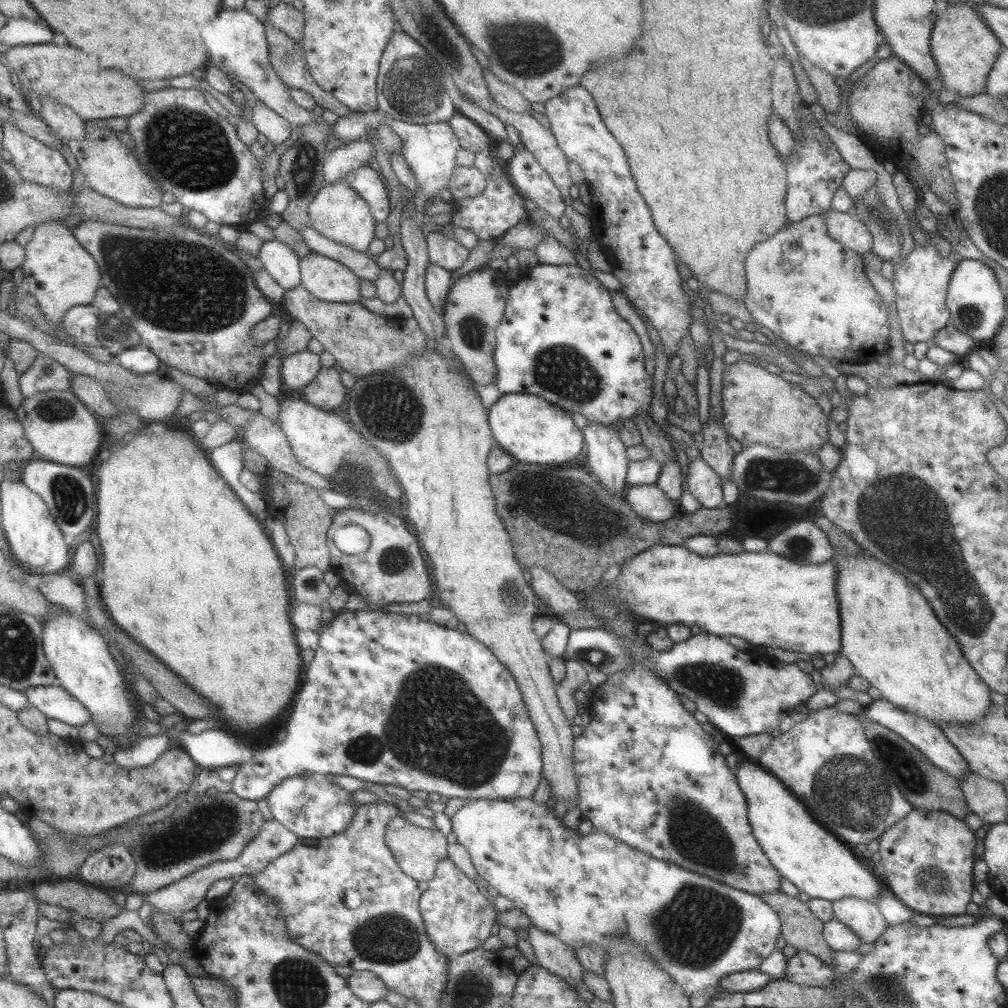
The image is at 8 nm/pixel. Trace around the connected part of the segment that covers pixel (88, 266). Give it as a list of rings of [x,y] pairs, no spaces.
[[[55,220],[39,223],[23,250],[25,261],[19,266],[23,270],[23,290],[40,306],[51,330],[72,306],[91,304],[101,286],[101,273],[95,260],[73,238],[69,228]]]

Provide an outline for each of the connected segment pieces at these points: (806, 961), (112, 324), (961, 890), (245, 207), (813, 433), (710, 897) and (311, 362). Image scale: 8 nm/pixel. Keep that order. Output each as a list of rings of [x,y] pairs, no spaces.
[[[797,951],[787,959],[783,978],[795,984],[821,987],[834,982],[834,972],[816,956]]]
[[[101,313],[96,328],[100,345],[114,356],[133,345],[141,344],[138,334],[134,332],[128,319],[116,314],[115,316]]]
[[[912,809],[911,813],[887,828],[877,839],[880,864],[884,871],[882,882],[907,908],[929,916],[964,914],[974,889],[972,868],[976,861],[973,854],[976,837],[965,821],[939,810]]]
[[[167,88],[151,91],[144,96],[141,112],[128,117],[126,131],[134,140],[139,164],[156,180],[163,192],[171,192],[176,202],[189,210],[196,210],[219,225],[252,223],[265,210],[267,197],[263,192],[261,169],[257,160],[235,134],[235,123],[217,115],[206,103],[199,89]]]
[[[747,358],[725,365],[722,373],[722,424],[729,436],[743,447],[759,443],[788,453],[803,449],[817,451],[828,441],[827,423],[828,418],[816,399],[805,394],[799,385],[771,374]]]
[[[519,798],[509,801],[475,799],[459,808],[457,813],[450,819],[452,831],[455,833],[456,841],[462,844],[469,853],[471,863],[480,879],[484,879],[488,886],[492,886],[498,895],[507,897],[514,906],[523,911],[529,917],[530,924],[536,926],[540,931],[554,934],[559,940],[566,944],[573,952],[575,947],[587,943],[593,943],[596,948],[605,950],[610,943],[610,938],[615,935],[625,937],[624,941],[631,941],[638,949],[647,953],[656,965],[667,973],[678,985],[683,987],[687,996],[695,991],[709,991],[710,996],[717,990],[718,980],[727,974],[756,970],[764,958],[775,949],[777,938],[780,935],[780,918],[778,914],[759,895],[749,894],[735,887],[727,886],[722,882],[685,870],[665,860],[657,860],[649,854],[639,852],[622,842],[617,842],[612,836],[599,832],[594,828],[585,836],[577,835],[575,829],[565,829],[561,820],[556,819],[553,808],[547,809],[545,805],[533,803],[533,798]]]
[[[306,350],[284,357],[280,366],[282,397],[301,393],[319,370],[319,355]]]

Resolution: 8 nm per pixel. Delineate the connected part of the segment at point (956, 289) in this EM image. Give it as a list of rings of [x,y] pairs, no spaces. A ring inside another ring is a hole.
[[[960,259],[949,276],[945,303],[949,311],[949,325],[959,333],[979,341],[994,339],[1005,318],[1005,296],[991,268],[977,260]]]

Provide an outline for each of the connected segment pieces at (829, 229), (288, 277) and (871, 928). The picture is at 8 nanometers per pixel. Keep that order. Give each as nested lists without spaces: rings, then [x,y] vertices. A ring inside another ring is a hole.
[[[829,208],[825,213],[826,233],[845,248],[861,256],[871,251],[872,236],[868,228],[852,212],[838,212]]]
[[[277,239],[263,241],[260,248],[256,257],[261,269],[269,273],[284,292],[301,285],[299,258],[291,248]]]
[[[845,897],[830,903],[834,918],[851,927],[862,943],[874,942],[887,930],[888,924],[874,902]]]

